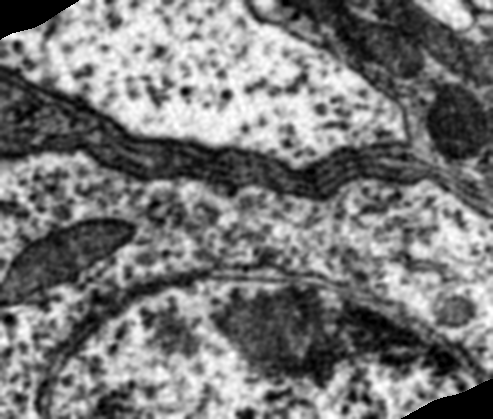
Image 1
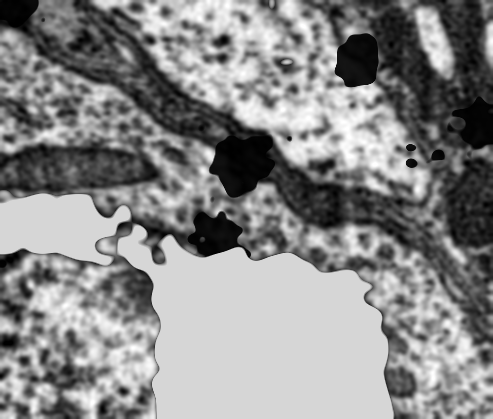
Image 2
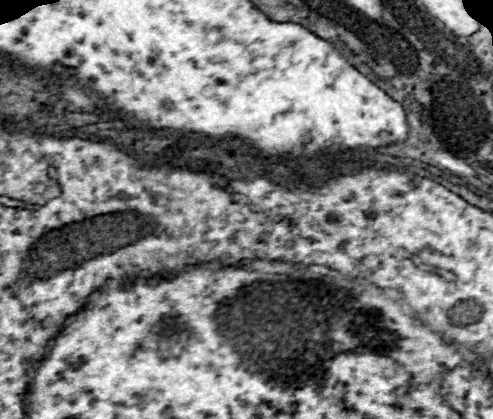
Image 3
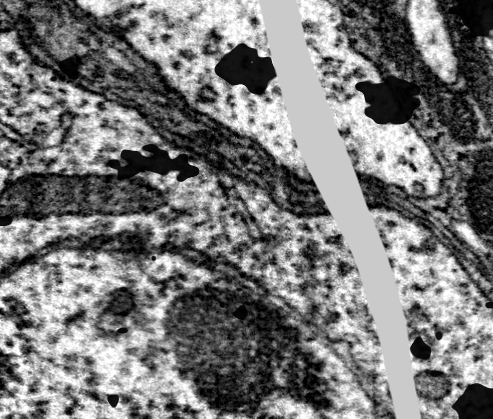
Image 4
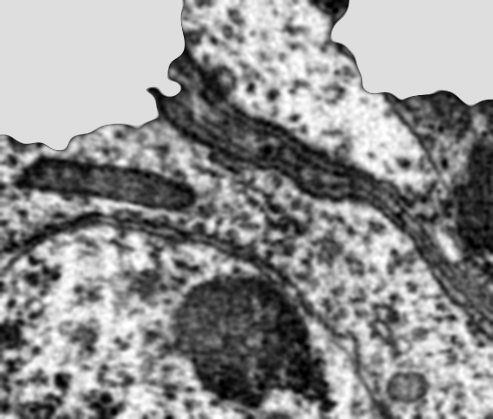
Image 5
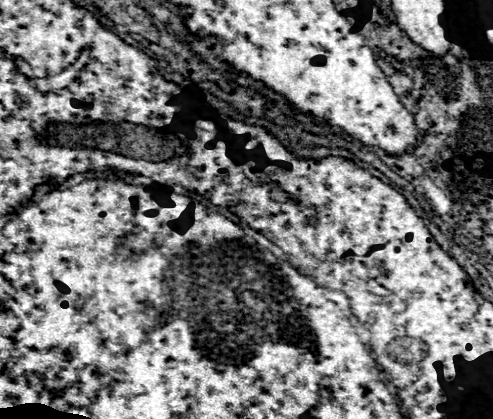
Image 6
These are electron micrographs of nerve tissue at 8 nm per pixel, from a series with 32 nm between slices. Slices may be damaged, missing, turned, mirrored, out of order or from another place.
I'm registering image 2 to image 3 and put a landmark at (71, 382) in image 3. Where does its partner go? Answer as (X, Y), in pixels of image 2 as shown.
(29, 294)

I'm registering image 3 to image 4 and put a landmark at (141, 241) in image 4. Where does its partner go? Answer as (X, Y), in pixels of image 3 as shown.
(165, 263)

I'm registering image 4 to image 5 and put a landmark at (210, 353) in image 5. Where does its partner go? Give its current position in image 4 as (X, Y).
(209, 369)

